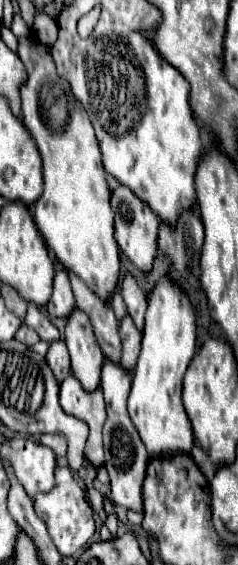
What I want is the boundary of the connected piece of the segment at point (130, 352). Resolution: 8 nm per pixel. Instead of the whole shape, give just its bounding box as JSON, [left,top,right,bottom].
[120,316,142,372]

